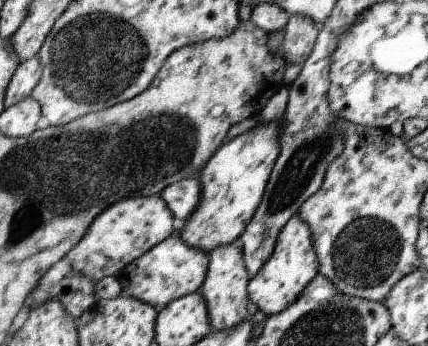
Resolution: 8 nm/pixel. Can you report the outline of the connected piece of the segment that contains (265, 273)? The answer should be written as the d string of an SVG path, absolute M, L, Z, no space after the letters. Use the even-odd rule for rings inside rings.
M294 215L277 238L273 255L250 280L249 292L253 309L260 310L267 316L284 312L289 305L298 301L303 290L319 273L320 259L313 246L313 232L300 216Z

